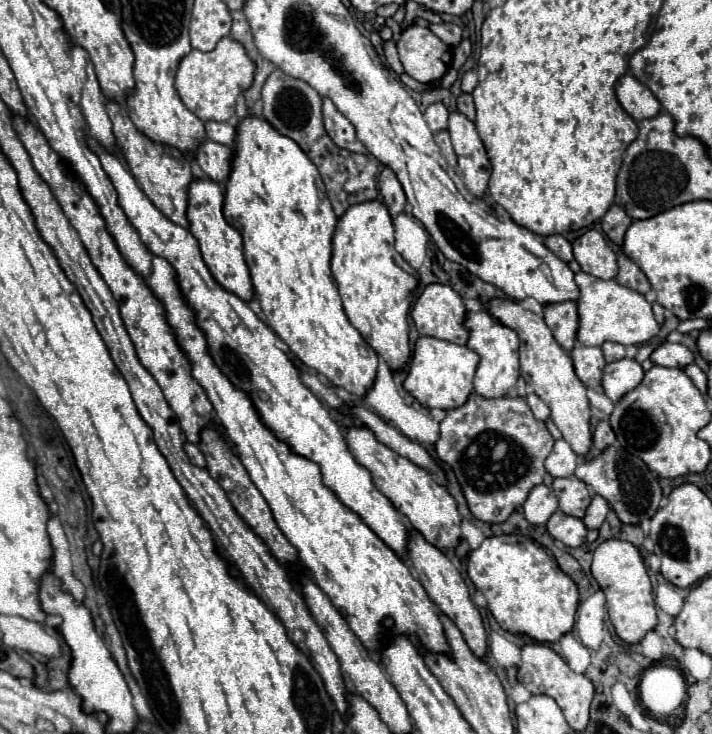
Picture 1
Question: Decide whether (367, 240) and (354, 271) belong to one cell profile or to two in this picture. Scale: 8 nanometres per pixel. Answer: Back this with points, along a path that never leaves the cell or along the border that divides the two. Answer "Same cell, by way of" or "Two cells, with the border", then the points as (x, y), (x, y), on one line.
Same cell, by way of (355, 267)

